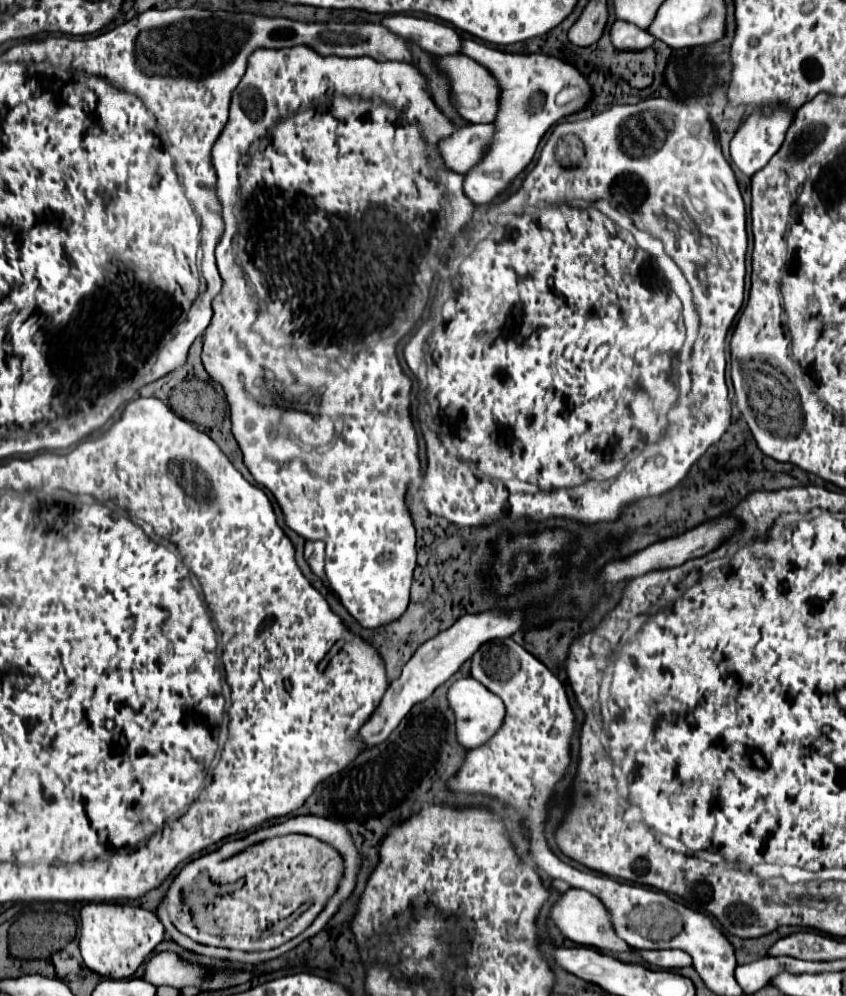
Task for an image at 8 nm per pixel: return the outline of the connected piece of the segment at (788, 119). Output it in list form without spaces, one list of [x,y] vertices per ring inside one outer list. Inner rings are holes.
[[[754,111],[736,131],[734,139],[730,141],[730,155],[734,165],[746,173],[746,175],[754,175],[756,171],[760,171],[762,167],[766,167],[768,159],[780,149],[784,135],[794,119],[796,111],[774,111],[774,115],[762,115],[762,111]]]

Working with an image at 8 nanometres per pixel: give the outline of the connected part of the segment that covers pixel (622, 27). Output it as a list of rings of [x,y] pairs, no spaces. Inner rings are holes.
[[[616,21],[612,25],[610,37],[612,37],[612,45],[624,51],[642,51],[654,43],[654,37],[646,29],[640,29],[634,23],[626,23],[626,21]]]

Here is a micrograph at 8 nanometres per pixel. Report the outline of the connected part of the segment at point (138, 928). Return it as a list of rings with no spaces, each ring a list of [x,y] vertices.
[[[86,903],[80,911],[82,935],[79,938],[79,949],[84,963],[98,975],[108,979],[128,979],[154,947],[164,939],[164,927],[158,919],[164,919],[158,911],[146,911],[136,905],[122,903]]]

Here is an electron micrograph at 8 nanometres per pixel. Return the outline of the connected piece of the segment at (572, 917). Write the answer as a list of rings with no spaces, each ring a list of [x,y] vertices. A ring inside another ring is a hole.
[[[570,889],[568,893],[562,895],[562,899],[552,907],[550,911],[552,921],[558,925],[558,929],[572,939],[578,945],[586,945],[586,947],[596,947],[600,951],[614,951],[614,953],[622,953],[628,951],[630,947],[626,945],[626,941],[622,941],[610,921],[610,913],[608,909],[600,903],[598,897],[594,897],[592,893],[584,891],[584,889]]]

